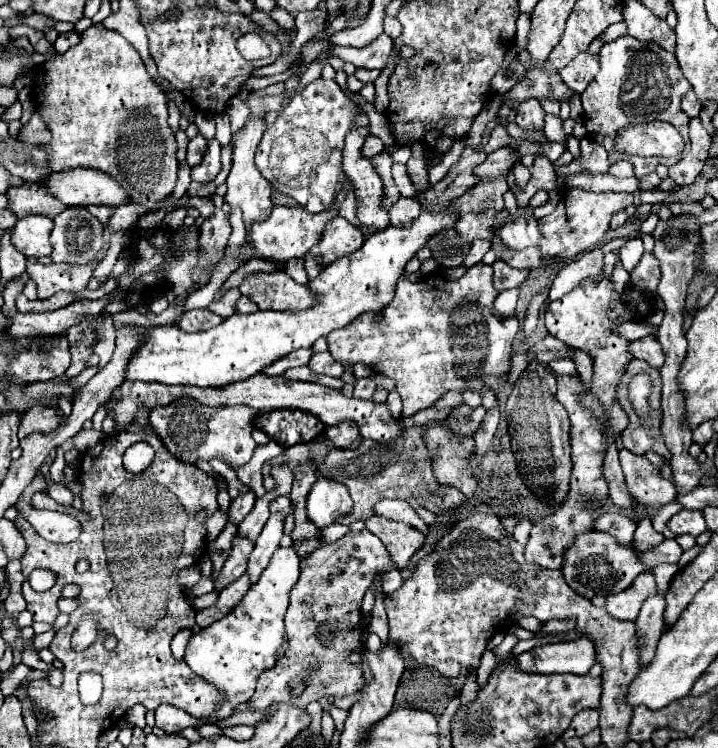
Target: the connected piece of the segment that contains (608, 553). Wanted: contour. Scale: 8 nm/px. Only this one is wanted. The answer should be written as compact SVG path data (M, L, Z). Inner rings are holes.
M601 531L579 535L571 549L567 549L563 565L563 577L569 583L569 587L573 587L573 591L587 599L595 595L613 595L625 591L641 571L645 571L645 567L637 559L635 549L625 549L617 545L609 533Z

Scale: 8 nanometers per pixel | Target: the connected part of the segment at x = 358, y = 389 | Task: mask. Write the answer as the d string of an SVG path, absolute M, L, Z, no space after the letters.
M371 377L356 379L353 397L370 400L373 397L375 389L377 389L377 385L375 385L375 381Z

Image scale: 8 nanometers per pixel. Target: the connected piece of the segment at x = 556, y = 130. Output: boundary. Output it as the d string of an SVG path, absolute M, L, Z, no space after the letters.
M547 115L545 117L545 139L547 141L555 141L555 143L561 143L563 147L567 147L567 135L563 133L563 121L559 117L553 117L553 115Z

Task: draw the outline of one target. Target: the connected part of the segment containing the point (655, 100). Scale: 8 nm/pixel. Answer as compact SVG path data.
M621 37L617 41L605 43L601 47L601 71L593 77L587 89L581 93L583 103L583 121L587 127L587 135L609 151L609 163L629 161L634 168L635 177L643 177L653 173L657 165L671 167L677 163L678 157L637 157L615 151L615 135L617 129L629 123L643 121L667 121L671 123L685 139L684 151L690 151L689 117L681 111L681 99L691 89L691 83L681 73L681 67L673 53L667 53L657 43L643 43L635 37Z

